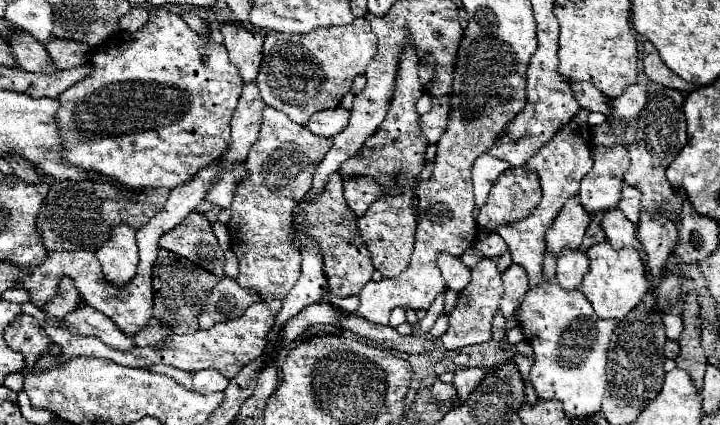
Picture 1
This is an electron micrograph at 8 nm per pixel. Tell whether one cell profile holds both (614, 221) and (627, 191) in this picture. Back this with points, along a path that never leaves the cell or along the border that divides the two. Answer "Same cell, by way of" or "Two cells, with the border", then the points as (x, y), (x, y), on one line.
Two cells, with the border (618, 206), (626, 214), (626, 217), (632, 223), (634, 223), (634, 225), (637, 226)

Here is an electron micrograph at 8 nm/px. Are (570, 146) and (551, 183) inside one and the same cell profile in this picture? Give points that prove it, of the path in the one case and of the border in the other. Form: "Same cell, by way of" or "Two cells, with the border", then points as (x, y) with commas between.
Same cell, by way of (561, 168)

